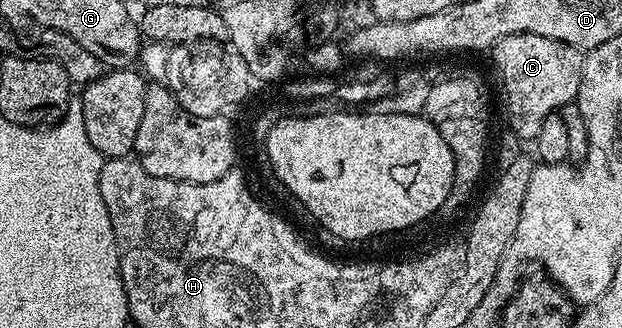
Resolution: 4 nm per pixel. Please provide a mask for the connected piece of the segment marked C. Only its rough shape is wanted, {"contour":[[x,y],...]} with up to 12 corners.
{"contour":[[546,35],[500,37],[511,132],[535,142],[575,101],[585,54]]}

